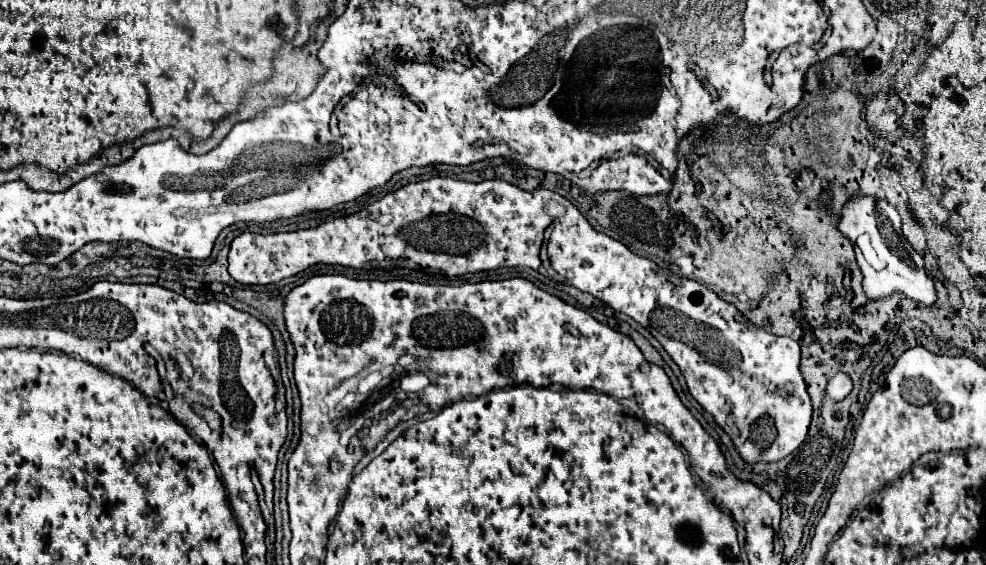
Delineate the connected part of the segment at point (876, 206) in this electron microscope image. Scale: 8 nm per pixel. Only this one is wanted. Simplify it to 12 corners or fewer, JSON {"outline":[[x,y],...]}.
{"outline":[[853,195],[837,229],[867,299],[937,301],[885,199]]}

